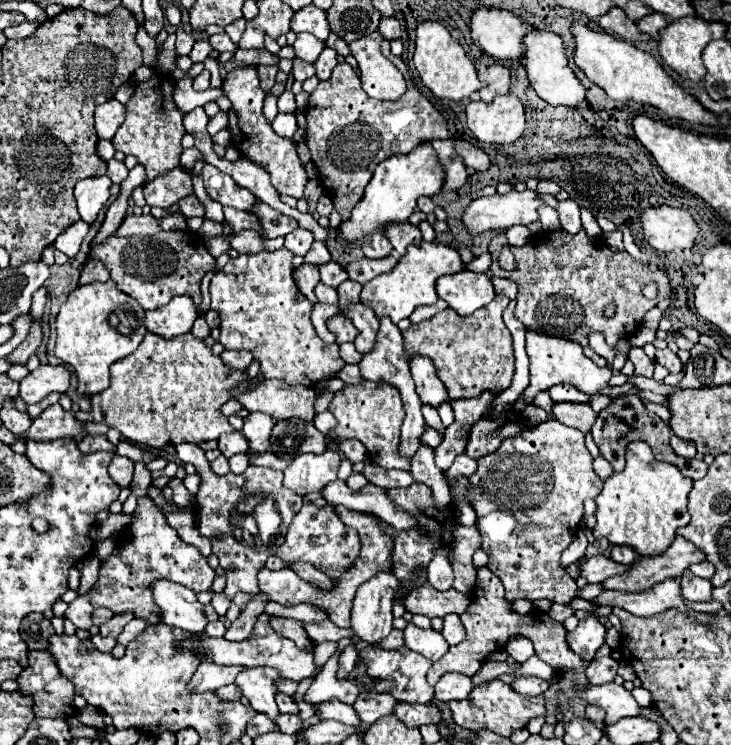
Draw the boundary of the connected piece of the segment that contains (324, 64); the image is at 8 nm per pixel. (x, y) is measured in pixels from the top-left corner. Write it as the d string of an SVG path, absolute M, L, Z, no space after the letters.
M326 46L326 48L322 50L322 54L318 56L316 64L314 64L314 66L316 66L316 76L318 76L320 80L328 80L336 64L338 64L338 54L336 54L336 50L332 50L332 48Z

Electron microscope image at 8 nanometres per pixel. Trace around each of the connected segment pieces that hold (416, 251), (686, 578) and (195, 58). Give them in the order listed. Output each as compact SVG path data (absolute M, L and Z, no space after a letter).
M422 242L420 246L410 246L408 252L398 260L398 264L388 272L382 274L362 286L360 300L364 300L378 318L388 316L394 324L398 324L402 318L408 318L416 306L422 304L434 304L438 300L436 294L436 280L444 274L454 274L464 268L460 254L448 246L434 244L434 242Z
M686 570L682 574L680 586L682 586L684 598L690 600L690 602L710 602L712 600L712 584L710 584L710 580L696 578L690 570Z
M198 40L198 42L194 42L194 48L188 56L192 62L202 62L210 52L212 52L212 46L208 44L208 40Z

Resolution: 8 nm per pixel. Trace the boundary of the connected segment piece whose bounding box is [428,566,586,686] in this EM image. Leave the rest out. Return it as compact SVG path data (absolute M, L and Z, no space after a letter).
M488 566L478 568L478 578L476 578L476 588L470 596L470 606L468 610L460 616L464 630L466 630L466 638L464 642L450 646L450 650L432 664L432 668L428 670L428 684L436 686L436 682L440 680L442 674L446 672L460 672L466 676L474 676L474 672L480 670L480 666L484 664L484 660L492 654L498 652L506 646L510 636L526 636L532 640L536 656L540 660L544 660L546 664L550 664L556 670L576 670L580 666L584 666L586 662L576 656L566 642L566 628L560 622L554 622L548 614L538 614L538 612L530 612L530 614L516 614L512 610L512 602L506 602L504 598L504 586L502 580L488 570Z

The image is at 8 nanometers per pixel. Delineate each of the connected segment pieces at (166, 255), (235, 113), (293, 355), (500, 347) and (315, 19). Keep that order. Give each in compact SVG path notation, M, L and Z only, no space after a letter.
M158 232L156 236L110 236L102 244L92 244L88 258L104 262L116 288L132 296L144 310L166 306L176 294L196 298L200 306L200 282L216 260L208 254L202 238L194 232Z
M244 66L244 68L236 68L232 72L228 72L226 82L222 84L222 88L226 90L226 96L232 100L232 108L228 112L230 124L228 130L232 134L232 144L246 156L250 156L250 160L258 160L260 164L266 166L266 170L270 172L272 184L280 194L288 194L294 198L304 198L304 186L308 182L306 170L296 154L296 144L288 138L280 138L272 126L266 122L266 118L262 116L262 102L264 102L264 92L260 90L260 82L258 82L258 72L256 66Z
M262 250L258 254L240 254L212 276L212 306L220 314L220 344L226 350L248 350L260 362L264 378L276 378L286 384L316 386L344 368L338 344L324 344L310 322L310 300L292 280L292 252Z
M496 296L488 306L464 318L452 308L446 308L418 326L412 326L408 332L404 332L408 356L424 354L432 358L436 374L444 382L452 400L474 398L482 390L506 390L510 386L514 364L512 336L502 322L502 312L508 302L510 300L506 296Z
M314 4L304 6L302 10L298 10L292 18L292 30L298 32L310 32L314 34L318 40L326 40L330 34L330 26L326 20L326 12L316 8Z

